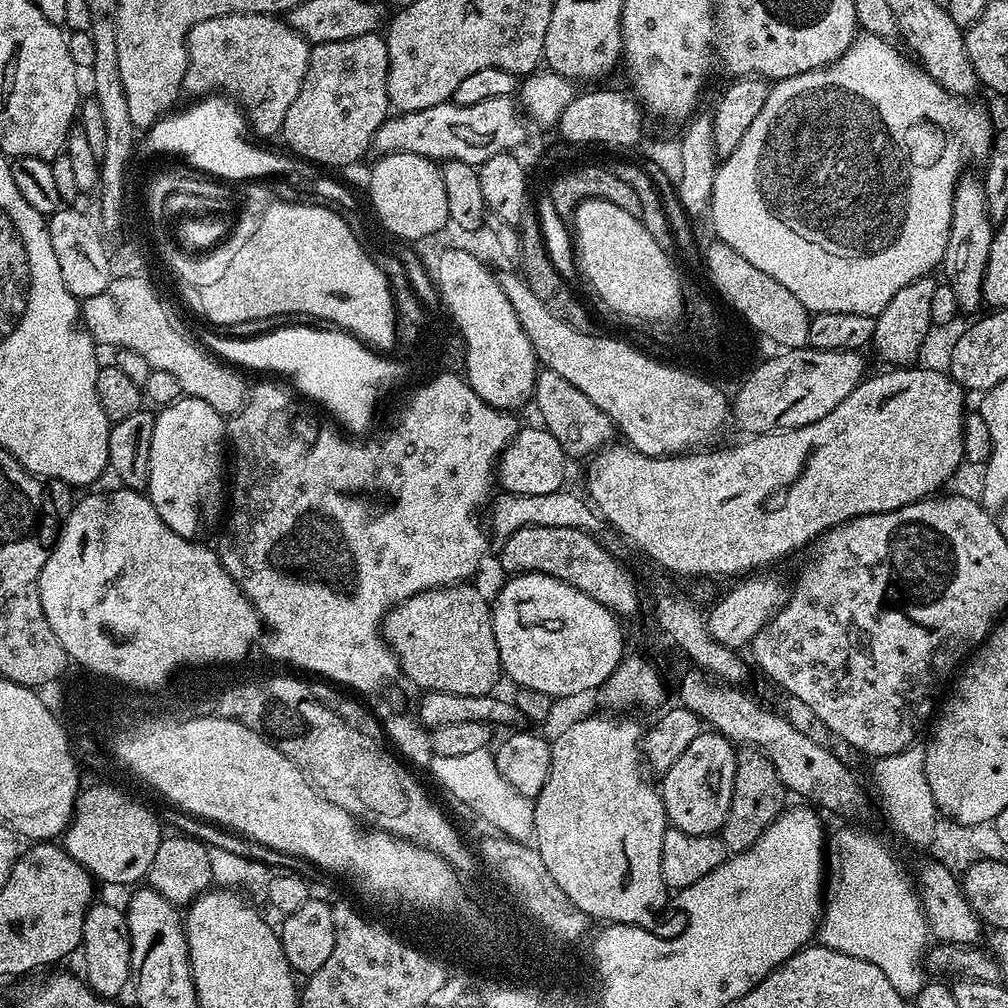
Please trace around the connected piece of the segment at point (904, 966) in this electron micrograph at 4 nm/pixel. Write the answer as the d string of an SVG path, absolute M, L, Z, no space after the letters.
M840 828L833 836L831 833L827 837L826 891L818 940L823 947L850 954L850 958L862 958L862 962L870 962L870 966L878 966L878 970L890 978L890 986L894 986L900 996L911 998L924 988L926 972L921 964L930 933L924 913L920 910L920 898L909 873L908 876L904 873L903 866L874 833L863 832L860 828Z

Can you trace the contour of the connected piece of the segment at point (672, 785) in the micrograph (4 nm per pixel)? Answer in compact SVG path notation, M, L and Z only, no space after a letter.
M702 730L690 746L678 757L674 766L663 769L664 781L658 791L664 803L668 823L686 834L719 833L730 810L730 798L734 790L734 766L737 749L731 740L715 730Z

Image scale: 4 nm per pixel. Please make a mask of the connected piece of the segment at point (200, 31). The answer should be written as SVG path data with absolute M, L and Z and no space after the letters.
M235 12L198 22L188 35L188 65L183 91L192 98L223 94L240 106L250 128L260 136L281 135L286 110L306 78L310 45L279 15Z

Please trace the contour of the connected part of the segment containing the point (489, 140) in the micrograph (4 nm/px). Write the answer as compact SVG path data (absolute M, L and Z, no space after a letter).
M512 96L490 98L486 102L474 102L474 106L458 106L454 103L426 106L426 110L414 110L389 115L372 139L371 151L380 156L392 152L418 154L437 162L457 160L473 166L486 163L494 154L512 152L526 137L525 117Z

